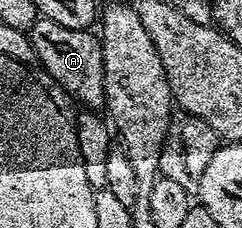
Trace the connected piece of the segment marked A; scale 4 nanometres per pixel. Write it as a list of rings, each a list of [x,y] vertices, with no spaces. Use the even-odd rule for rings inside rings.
[[[43,17],[37,18],[35,25],[30,32],[30,38],[39,66],[44,66],[48,70],[48,75],[61,87],[64,91],[69,91],[78,102],[84,103],[85,108],[100,109],[105,106],[106,100],[104,97],[104,49],[99,38],[92,36],[91,30],[85,29],[75,31],[74,29],[66,29],[62,25],[58,25],[54,21]]]

